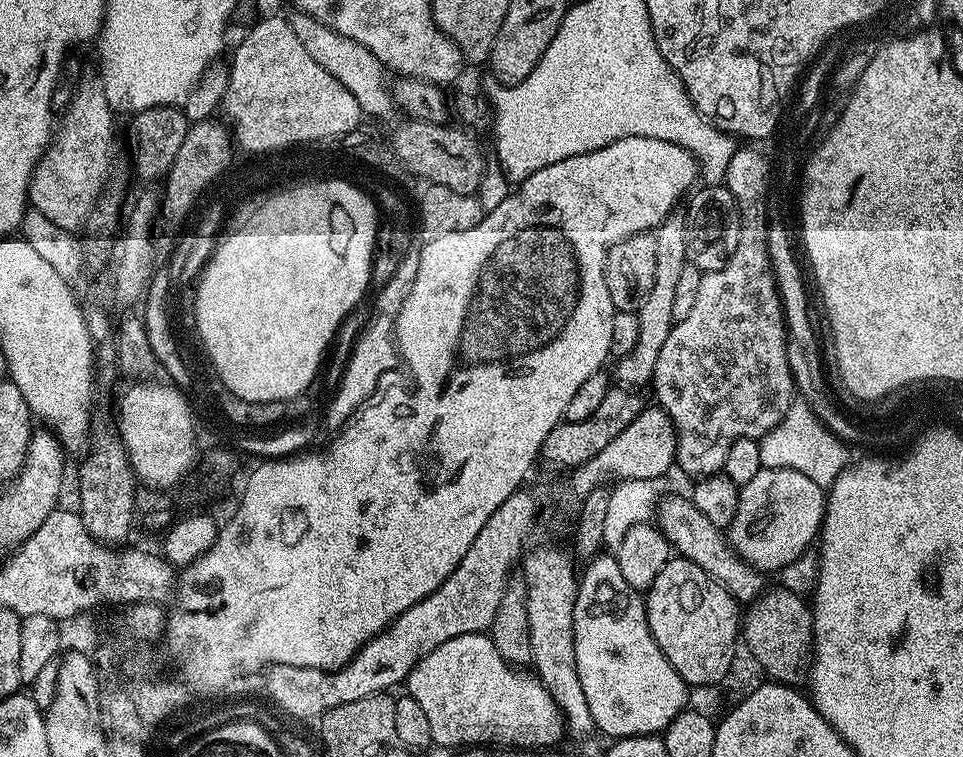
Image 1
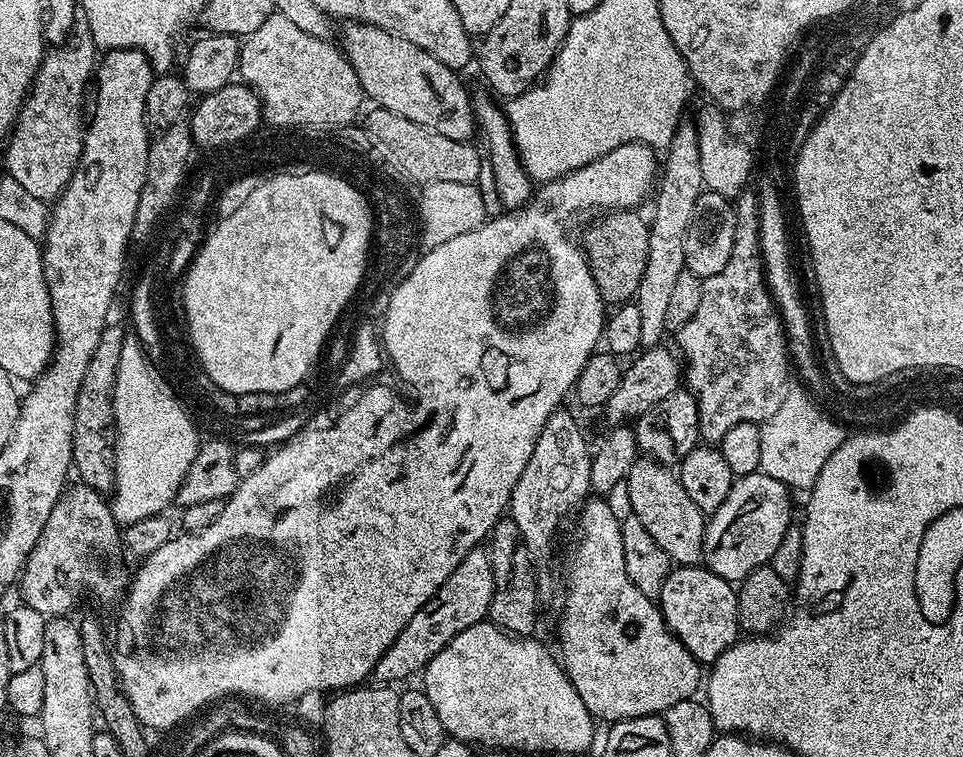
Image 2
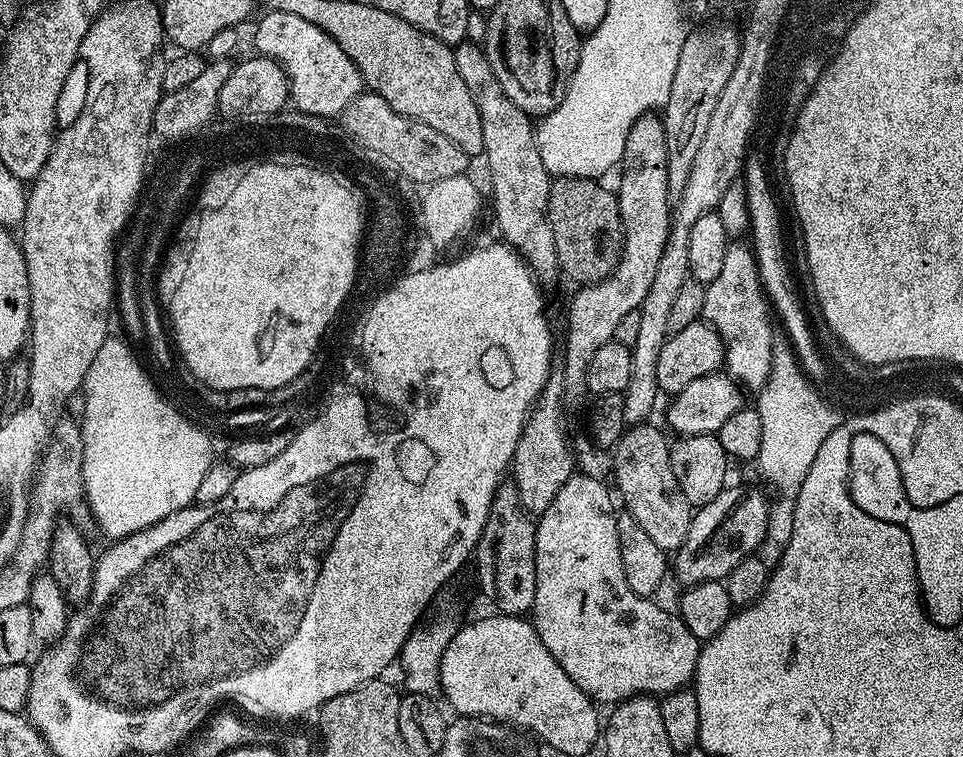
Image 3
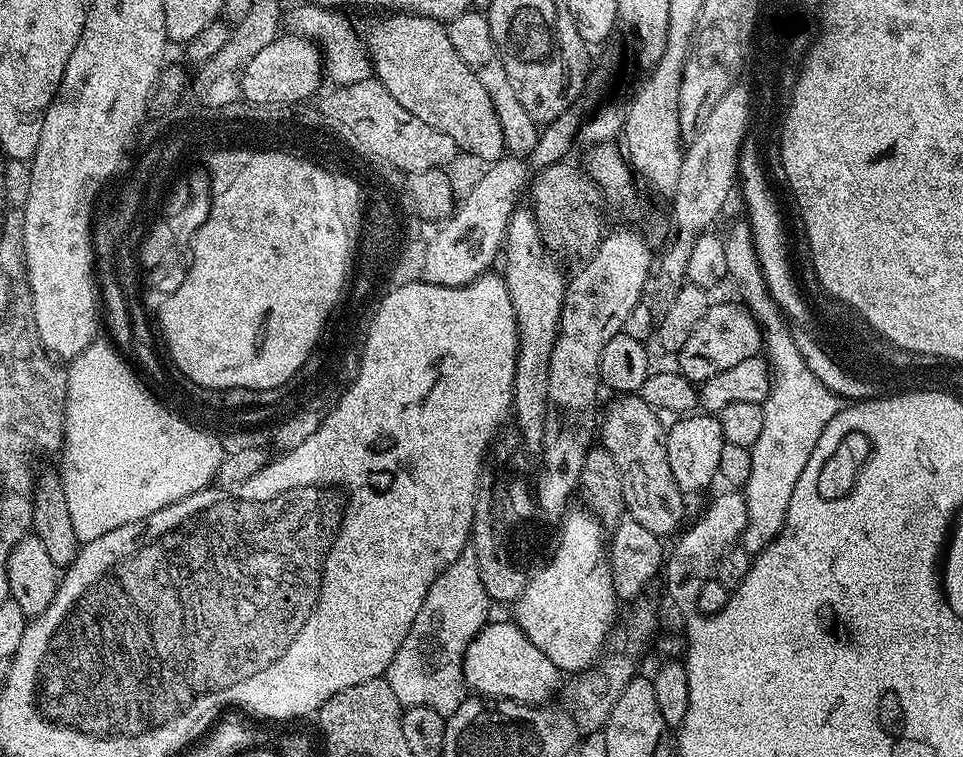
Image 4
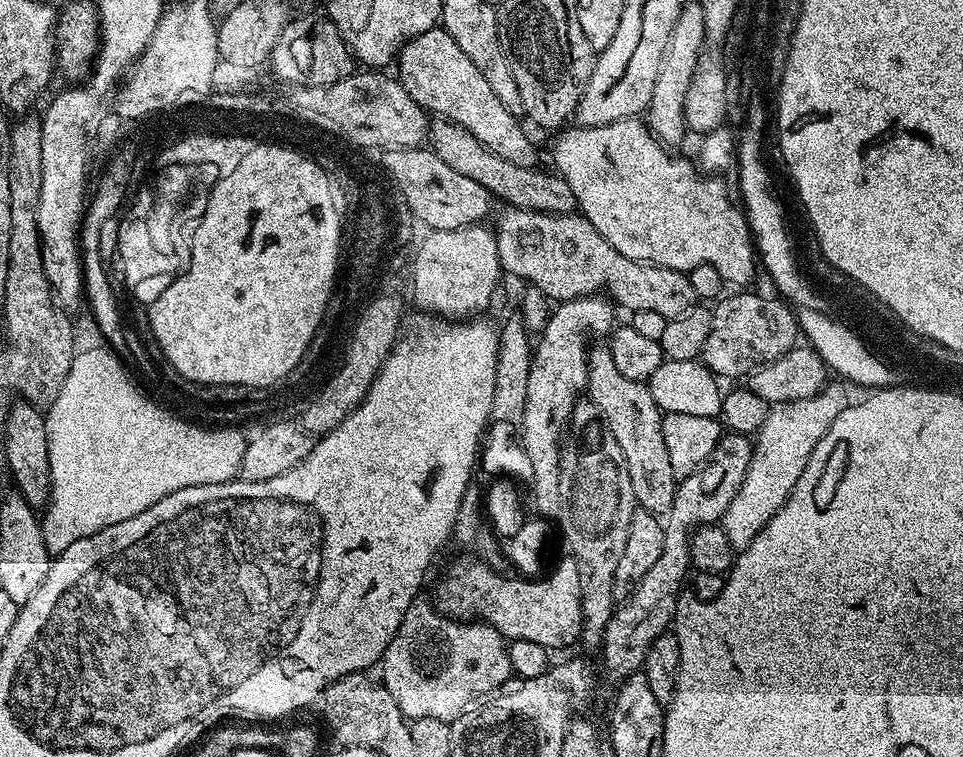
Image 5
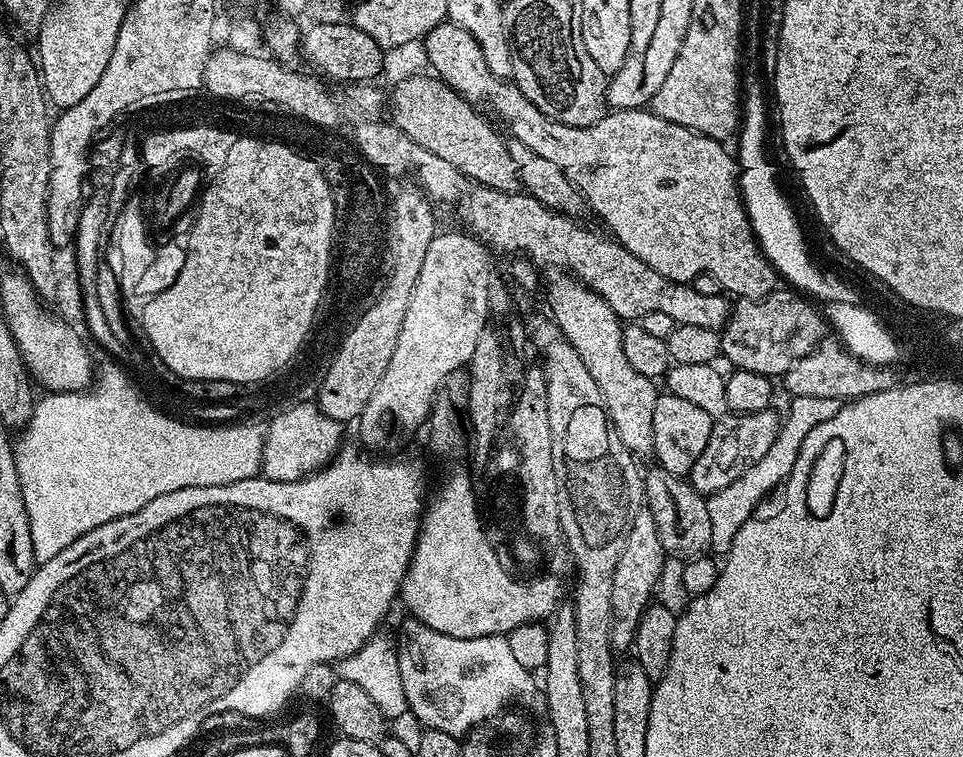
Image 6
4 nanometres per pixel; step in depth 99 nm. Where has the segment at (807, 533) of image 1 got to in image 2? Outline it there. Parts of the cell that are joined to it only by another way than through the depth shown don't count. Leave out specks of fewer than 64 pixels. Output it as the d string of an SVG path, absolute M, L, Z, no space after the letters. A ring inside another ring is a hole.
M751 472L748 475L737 477L733 481L726 500L722 502L718 510L711 513L705 525L700 559L703 567L718 574L728 583L736 584L744 580L754 569L769 563L774 550L786 538L784 534L790 524L790 495L792 495L791 491L786 484L778 482L776 478L766 475L765 472Z

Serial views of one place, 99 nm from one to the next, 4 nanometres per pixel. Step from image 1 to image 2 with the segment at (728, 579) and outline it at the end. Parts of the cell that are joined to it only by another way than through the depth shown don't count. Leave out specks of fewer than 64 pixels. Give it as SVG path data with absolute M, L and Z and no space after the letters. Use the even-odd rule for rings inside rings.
M637 458L629 467L626 483L628 497L630 498L631 515L636 516L638 522L642 522L642 526L646 526L646 531L650 534L650 538L654 538L654 542L658 542L658 546L662 546L662 550L666 550L666 554L671 558L673 565L695 565L701 559L703 550L706 514L698 506L694 506L690 494L686 494L686 490L682 490L682 482L679 475L675 471L669 470L658 460Z

